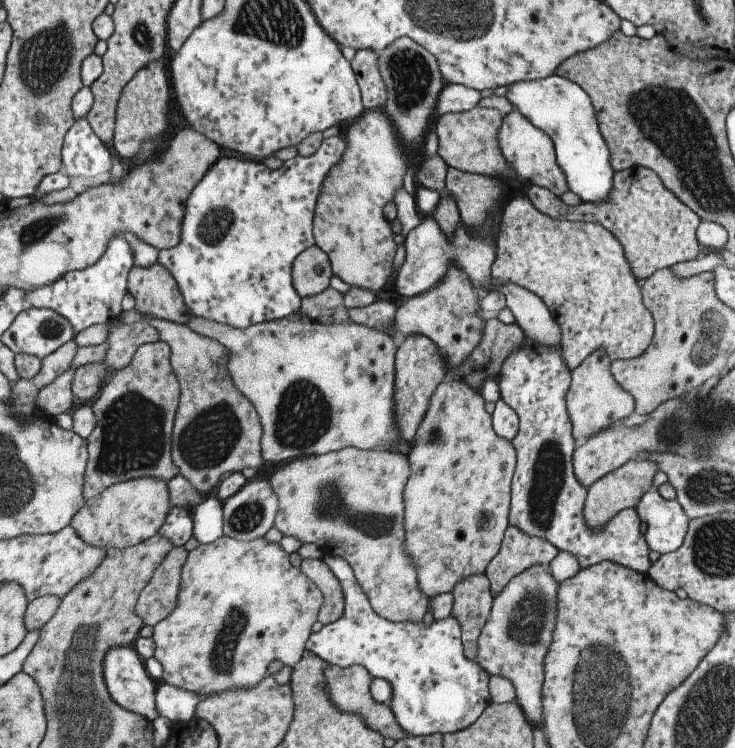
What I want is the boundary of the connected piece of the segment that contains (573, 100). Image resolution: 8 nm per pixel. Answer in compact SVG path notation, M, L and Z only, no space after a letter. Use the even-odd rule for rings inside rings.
M554 74L508 85L505 97L522 116L552 139L557 163L565 172L569 190L580 195L584 203L605 201L611 191L615 172L609 163L610 151L601 135L588 94L570 79Z

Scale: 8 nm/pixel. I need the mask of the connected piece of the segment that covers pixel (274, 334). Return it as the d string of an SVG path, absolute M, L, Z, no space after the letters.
M302 312L294 313L293 315L285 316L281 319L274 319L263 323L258 323L248 328L238 328L232 325L224 325L222 323L215 323L214 321L205 319L204 317L196 317L191 315L187 325L190 330L201 334L203 337L208 337L217 340L222 346L225 346L229 352L229 373L232 382L236 388L246 398L252 402L263 428L263 435L261 436L261 455L264 462L286 462L307 456L321 455L327 452L336 452L346 447L356 447L359 449L378 449L379 451L398 452L406 455L411 449L412 443L406 443L397 432L395 426L394 414L394 375L395 375L395 352L397 348L394 346L392 336L382 331L370 328L354 321L332 321L330 324L320 323L318 320L312 320Z

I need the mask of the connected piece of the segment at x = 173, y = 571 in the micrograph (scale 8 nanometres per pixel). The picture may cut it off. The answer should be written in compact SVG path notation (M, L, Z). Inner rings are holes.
M184 547L170 549L139 592L134 610L144 625L154 626L174 610L181 570L188 555Z

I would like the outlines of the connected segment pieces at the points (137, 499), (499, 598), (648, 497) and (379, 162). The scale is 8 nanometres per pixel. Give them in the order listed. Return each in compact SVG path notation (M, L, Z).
M150 477L130 479L111 484L102 494L87 499L69 525L89 545L123 549L156 535L171 506L165 481Z
M530 567L516 575L493 598L491 615L478 637L478 663L491 677L507 678L515 688L515 700L532 728L541 726L543 706L541 688L544 680L544 657L555 627L559 583L548 567Z
M652 486L642 495L634 510L643 522L644 536L650 550L663 555L682 546L690 519L676 499L662 498Z
M384 110L364 112L348 130L346 138L348 143L343 159L332 167L325 182L322 183L321 195L318 197L313 218L315 244L329 256L331 271L340 280L352 287L376 293L384 288L384 284L392 276L397 251L394 233L390 228L390 221L384 216L383 208L387 202L393 202L394 193L403 187L402 180L410 166L411 156L402 146L399 135Z

